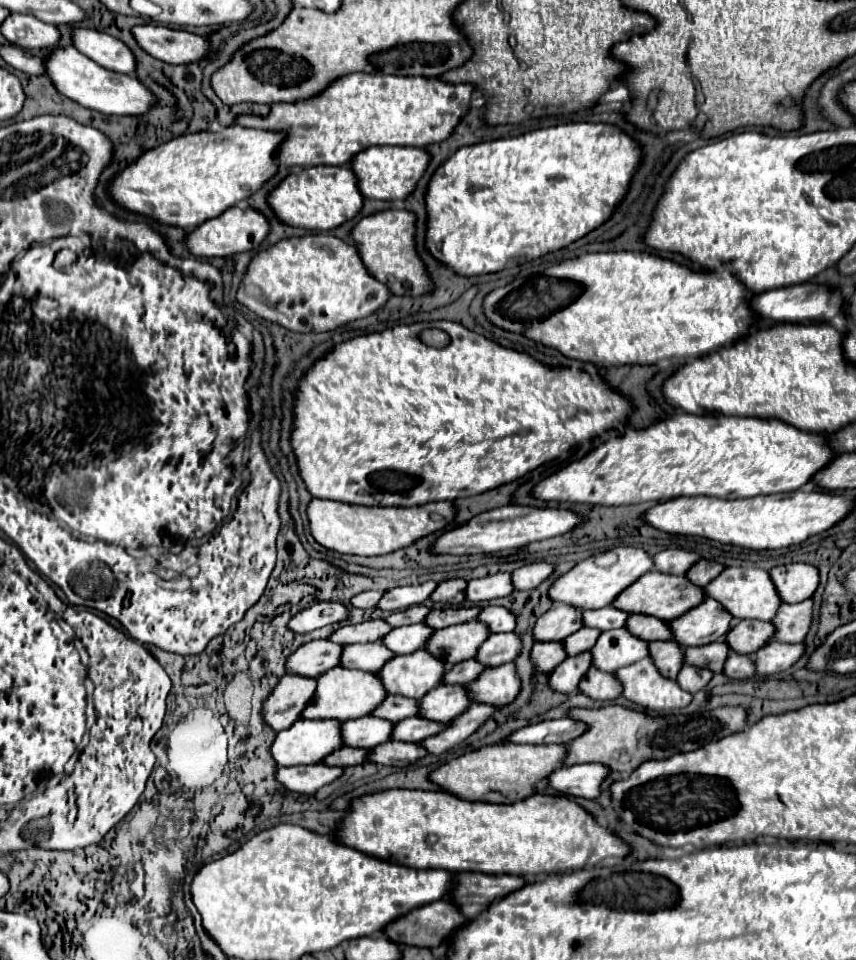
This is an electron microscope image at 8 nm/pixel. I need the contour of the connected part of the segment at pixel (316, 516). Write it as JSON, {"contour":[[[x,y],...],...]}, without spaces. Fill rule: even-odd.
{"contour":[[[313,499],[307,509],[311,521],[311,535],[325,549],[347,555],[387,555],[405,549],[411,543],[445,529],[457,517],[455,503],[427,503],[419,507],[361,507],[325,499]]]}

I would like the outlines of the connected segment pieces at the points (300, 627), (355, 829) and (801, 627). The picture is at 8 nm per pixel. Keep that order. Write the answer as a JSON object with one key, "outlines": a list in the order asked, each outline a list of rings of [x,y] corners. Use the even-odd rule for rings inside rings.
{"outlines":[[[[321,601],[301,613],[297,613],[291,621],[289,627],[295,633],[309,633],[315,629],[321,629],[325,625],[333,625],[333,623],[343,623],[349,619],[349,609],[341,603],[335,601]]],[[[389,789],[389,791],[381,791],[381,793],[373,793],[373,795],[365,795],[357,801],[353,801],[349,815],[341,821],[339,829],[335,831],[337,839],[343,845],[349,847],[357,847],[357,851],[363,851],[367,855],[375,855],[379,859],[391,861],[391,863],[399,863],[399,865],[407,865],[407,867],[415,867],[415,869],[445,869],[451,873],[461,873],[461,871],[479,871],[479,873],[491,873],[491,875],[501,875],[501,873],[509,873],[509,875],[529,875],[529,873],[565,873],[565,871],[577,871],[577,869],[585,869],[587,867],[595,867],[599,865],[603,859],[607,857],[619,857],[625,859],[631,853],[631,847],[627,843],[623,843],[623,839],[619,835],[615,835],[613,831],[601,827],[595,817],[585,811],[579,803],[575,803],[573,799],[565,797],[565,795],[531,795],[519,803],[511,803],[511,805],[499,805],[499,803],[485,803],[485,801],[467,801],[461,799],[453,793],[447,791],[415,791],[415,789]],[[433,833],[437,835],[435,845],[427,845],[425,837]]],[[[805,599],[795,605],[781,605],[781,613],[777,613],[773,625],[777,629],[775,641],[781,643],[801,643],[811,629],[813,615],[813,599]]]]}

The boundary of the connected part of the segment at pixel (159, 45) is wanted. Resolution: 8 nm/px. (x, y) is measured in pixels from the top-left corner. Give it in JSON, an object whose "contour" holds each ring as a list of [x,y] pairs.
{"contour":[[[141,25],[133,29],[133,35],[149,55],[173,65],[201,61],[213,51],[209,39],[187,31],[167,29],[163,25]]]}

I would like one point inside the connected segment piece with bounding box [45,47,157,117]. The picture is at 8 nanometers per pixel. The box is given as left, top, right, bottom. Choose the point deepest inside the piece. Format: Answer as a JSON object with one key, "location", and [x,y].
{"location":[74,75]}

